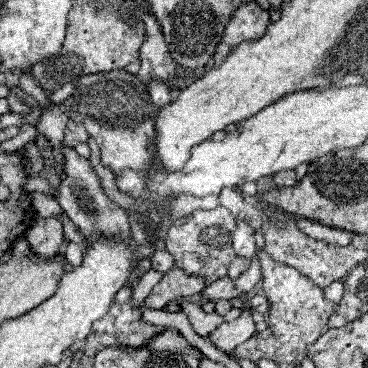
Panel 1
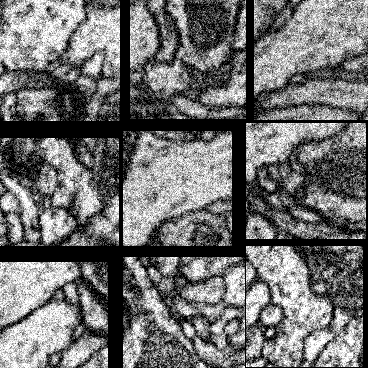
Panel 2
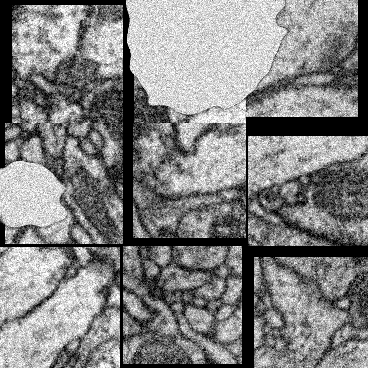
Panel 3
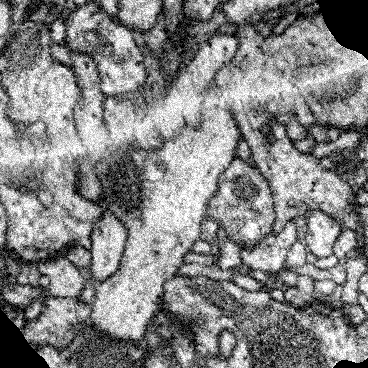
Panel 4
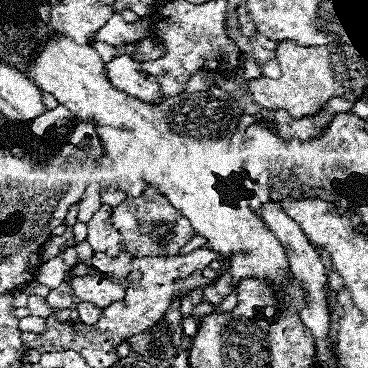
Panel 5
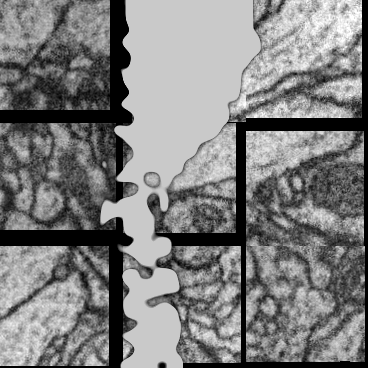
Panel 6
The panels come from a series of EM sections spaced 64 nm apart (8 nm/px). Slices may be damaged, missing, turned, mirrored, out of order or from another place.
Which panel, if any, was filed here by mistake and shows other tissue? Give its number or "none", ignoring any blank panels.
none

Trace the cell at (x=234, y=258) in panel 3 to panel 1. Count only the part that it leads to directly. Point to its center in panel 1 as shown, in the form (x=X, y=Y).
(x=245, y=246)

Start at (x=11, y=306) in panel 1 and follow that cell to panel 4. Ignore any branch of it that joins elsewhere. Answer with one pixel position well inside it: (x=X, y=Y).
(x=161, y=198)

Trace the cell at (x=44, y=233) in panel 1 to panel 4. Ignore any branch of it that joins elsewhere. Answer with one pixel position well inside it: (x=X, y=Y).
(x=109, y=238)

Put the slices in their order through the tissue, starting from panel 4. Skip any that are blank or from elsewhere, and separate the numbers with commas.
4, 5, 2, 6, 3, 1

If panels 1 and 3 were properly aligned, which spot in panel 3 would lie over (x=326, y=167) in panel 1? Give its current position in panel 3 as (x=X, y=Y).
(x=329, y=180)

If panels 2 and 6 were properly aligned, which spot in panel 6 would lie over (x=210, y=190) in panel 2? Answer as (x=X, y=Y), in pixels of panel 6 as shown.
(x=214, y=169)

